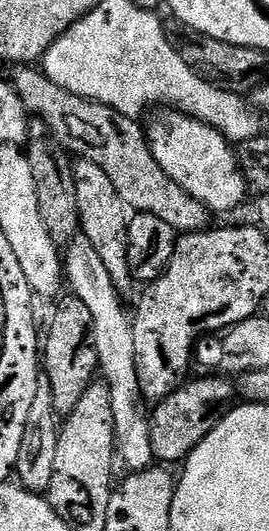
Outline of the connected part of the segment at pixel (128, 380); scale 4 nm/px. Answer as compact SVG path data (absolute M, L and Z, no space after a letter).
M81 233L64 248L64 279L69 290L92 313L92 334L94 348L98 354L98 370L101 382L108 385L112 393L112 413L114 414L114 441L116 455L127 463L131 472L143 471L155 462L152 453L152 437L147 412L142 412L144 400L138 387L136 373L136 347L134 345L134 325L128 311L122 308L123 296L116 289L104 261L96 253L92 241Z

